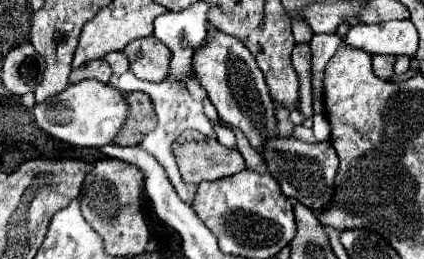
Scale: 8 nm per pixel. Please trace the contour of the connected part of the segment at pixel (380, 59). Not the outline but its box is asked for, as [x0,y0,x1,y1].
[372,55,396,81]

